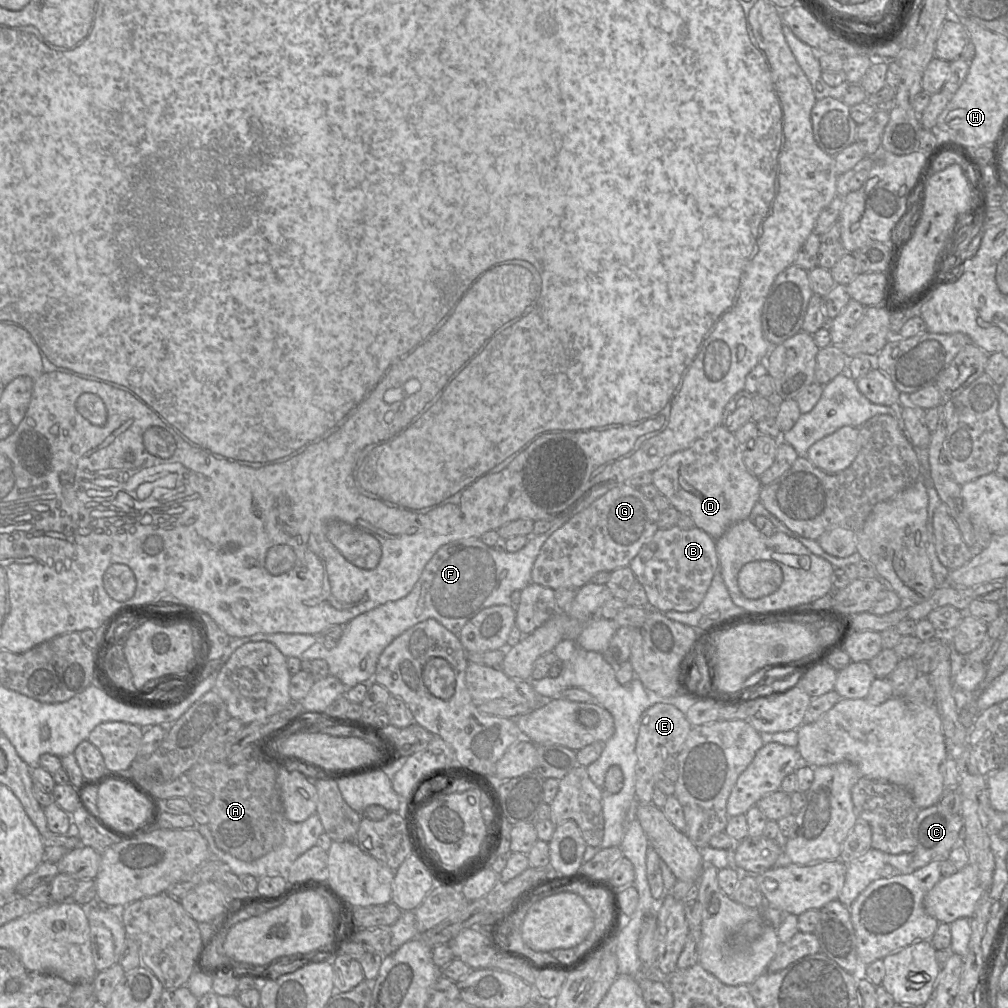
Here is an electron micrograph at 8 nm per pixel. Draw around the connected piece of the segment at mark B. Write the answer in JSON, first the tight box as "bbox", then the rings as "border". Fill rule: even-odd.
{"bbox":[628,525,718,613],"border":[[[675,525],[656,531],[628,566],[645,589],[651,609],[662,613],[690,612],[700,605],[718,570],[715,542],[711,536],[696,526],[684,530]]]}

